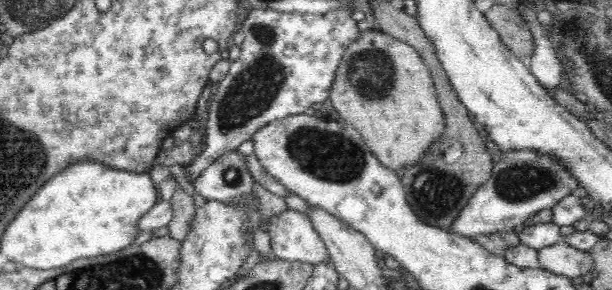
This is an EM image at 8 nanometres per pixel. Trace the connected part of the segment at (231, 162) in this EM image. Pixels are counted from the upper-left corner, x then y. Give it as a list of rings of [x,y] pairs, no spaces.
[[[235,149],[204,168],[195,179],[195,191],[207,200],[234,202],[243,195],[250,197],[253,194],[253,180],[248,156]]]

